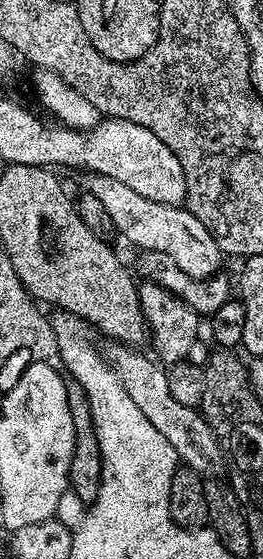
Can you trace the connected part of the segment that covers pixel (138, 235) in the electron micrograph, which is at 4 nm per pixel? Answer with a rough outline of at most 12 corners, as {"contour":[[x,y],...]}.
{"contour":[[86,172],[117,233],[163,251],[192,277],[212,277],[223,254],[188,208],[155,203]]}

